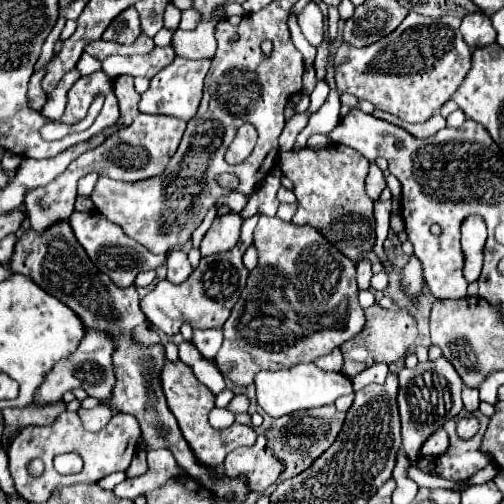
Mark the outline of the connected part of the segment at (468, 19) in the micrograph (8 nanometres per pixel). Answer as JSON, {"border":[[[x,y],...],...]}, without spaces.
{"border":[[[482,12],[466,14],[462,18],[460,32],[464,34],[464,40],[470,48],[482,48],[482,46],[488,46],[488,44],[496,42],[496,32],[490,24],[490,18]]]}

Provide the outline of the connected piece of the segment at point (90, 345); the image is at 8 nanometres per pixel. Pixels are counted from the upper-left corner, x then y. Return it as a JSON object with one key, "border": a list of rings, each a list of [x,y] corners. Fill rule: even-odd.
{"border":[[[86,330],[84,340],[80,342],[78,350],[70,354],[66,360],[60,360],[54,364],[50,372],[46,372],[46,380],[38,386],[38,392],[34,394],[34,404],[36,406],[48,406],[58,400],[62,400],[62,394],[66,390],[82,386],[88,396],[98,398],[98,400],[108,400],[112,394],[114,386],[114,368],[112,368],[112,352],[114,352],[114,342],[108,334],[96,332],[96,330]]]}

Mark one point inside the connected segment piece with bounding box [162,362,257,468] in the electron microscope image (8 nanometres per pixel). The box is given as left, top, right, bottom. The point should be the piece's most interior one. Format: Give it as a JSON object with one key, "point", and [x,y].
{"point":[190,401]}

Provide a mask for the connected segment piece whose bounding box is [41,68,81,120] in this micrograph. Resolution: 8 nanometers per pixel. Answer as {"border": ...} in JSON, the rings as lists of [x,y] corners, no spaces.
{"border":[[[77,68],[67,72],[58,86],[47,96],[41,113],[50,120],[59,120],[64,113],[67,103],[67,93],[73,84],[81,77]]]}

